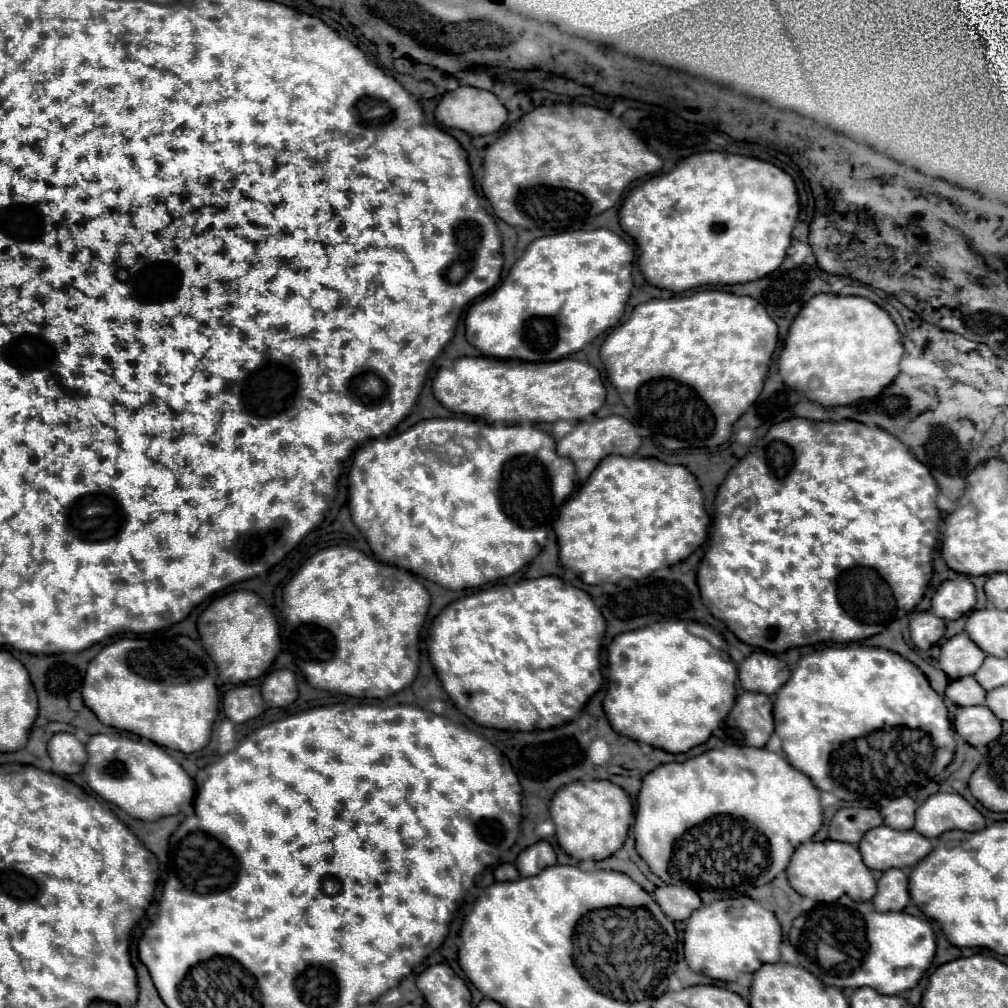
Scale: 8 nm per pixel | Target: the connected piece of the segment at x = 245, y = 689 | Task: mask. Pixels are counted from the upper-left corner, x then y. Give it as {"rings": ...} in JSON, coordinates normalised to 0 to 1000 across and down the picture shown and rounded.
{"rings":[[[249,679],[233,681],[221,690],[221,706],[233,718],[255,712],[261,704],[263,704],[263,698],[255,681],[249,681]]]}

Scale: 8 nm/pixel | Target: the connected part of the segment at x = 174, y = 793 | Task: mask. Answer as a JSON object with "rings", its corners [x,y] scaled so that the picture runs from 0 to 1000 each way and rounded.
{"rings":[[[94,728],[86,736],[86,758],[82,760],[82,768],[86,770],[86,778],[94,788],[102,794],[118,800],[128,810],[138,813],[158,813],[162,810],[178,808],[182,800],[188,800],[193,790],[193,780],[189,770],[164,746],[164,742],[156,738],[144,738],[134,732],[126,732],[122,728]]]}

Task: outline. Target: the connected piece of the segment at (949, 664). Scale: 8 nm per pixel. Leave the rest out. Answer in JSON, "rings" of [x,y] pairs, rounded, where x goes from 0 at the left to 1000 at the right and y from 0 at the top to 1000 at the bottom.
{"rings":[[[953,627],[934,639],[932,663],[943,675],[949,675],[967,669],[977,653],[979,649],[957,627]]]}

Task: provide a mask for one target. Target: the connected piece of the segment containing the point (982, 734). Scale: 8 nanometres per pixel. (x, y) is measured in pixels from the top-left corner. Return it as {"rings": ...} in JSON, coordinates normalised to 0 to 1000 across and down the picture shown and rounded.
{"rings":[[[979,700],[951,702],[947,708],[947,724],[963,740],[977,740],[993,728],[993,714]]]}

